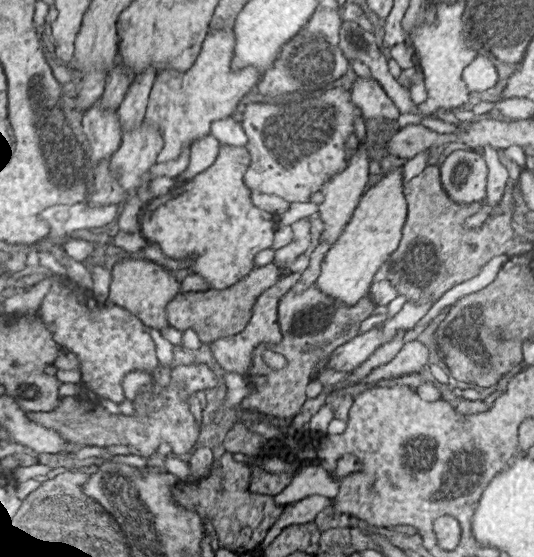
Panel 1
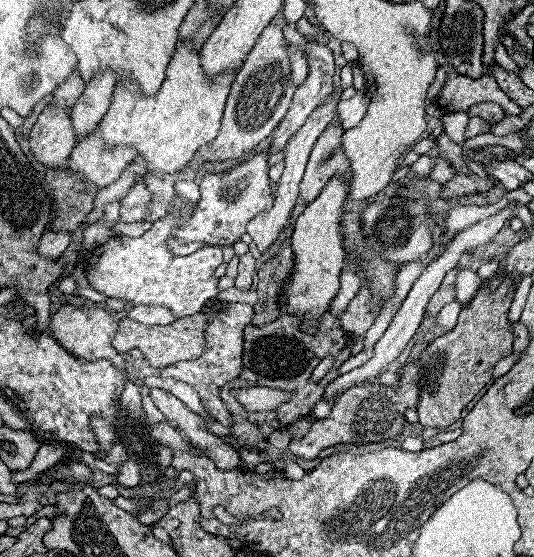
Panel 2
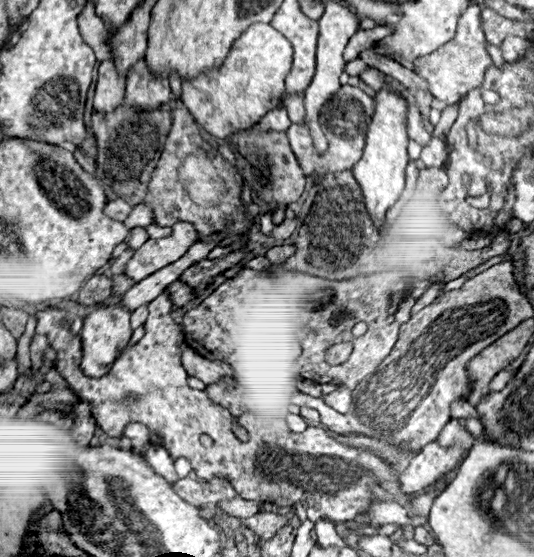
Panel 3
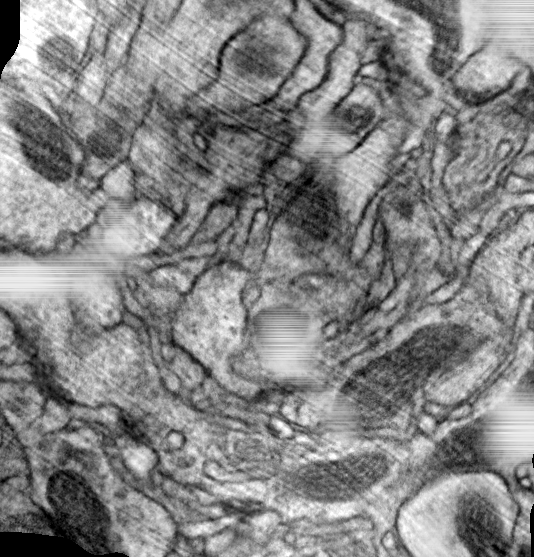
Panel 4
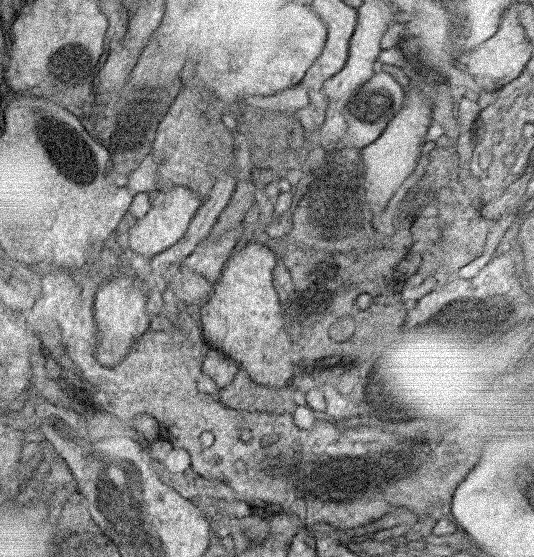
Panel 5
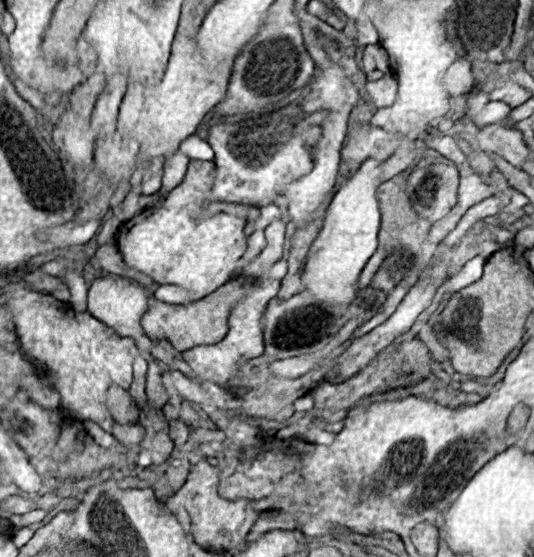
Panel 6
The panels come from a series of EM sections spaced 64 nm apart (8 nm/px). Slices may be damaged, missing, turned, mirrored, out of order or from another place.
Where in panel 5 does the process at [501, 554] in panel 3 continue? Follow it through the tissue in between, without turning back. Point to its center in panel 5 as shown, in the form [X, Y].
[500, 504]

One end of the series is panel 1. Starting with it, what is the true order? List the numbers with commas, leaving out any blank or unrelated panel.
1, 6, 2, 4, 5, 3

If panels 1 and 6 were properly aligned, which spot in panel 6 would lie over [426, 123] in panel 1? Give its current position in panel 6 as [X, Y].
[398, 127]

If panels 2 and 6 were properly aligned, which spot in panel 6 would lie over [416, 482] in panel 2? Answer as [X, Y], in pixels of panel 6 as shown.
[447, 446]

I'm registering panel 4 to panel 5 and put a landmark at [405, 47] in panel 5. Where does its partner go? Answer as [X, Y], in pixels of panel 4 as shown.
[389, 61]

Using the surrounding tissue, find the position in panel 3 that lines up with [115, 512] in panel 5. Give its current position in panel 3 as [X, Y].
[92, 524]

